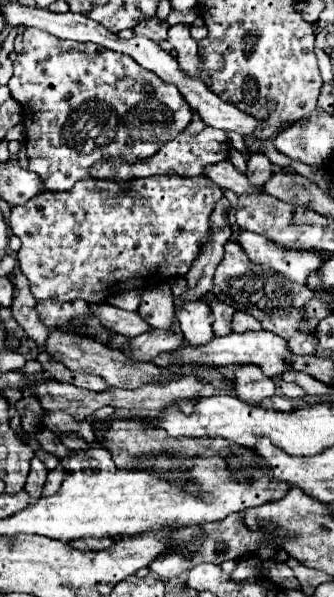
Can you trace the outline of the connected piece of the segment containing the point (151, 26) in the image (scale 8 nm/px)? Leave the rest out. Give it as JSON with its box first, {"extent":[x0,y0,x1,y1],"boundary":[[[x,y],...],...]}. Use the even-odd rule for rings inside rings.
{"extent":[133,16,169,42],"boundary":[[[153,16],[151,20],[139,22],[133,30],[135,30],[135,34],[143,34],[143,36],[147,36],[147,38],[159,42],[159,40],[167,38],[167,30],[169,30],[169,26],[167,26],[167,22],[159,22],[157,16]]]}

